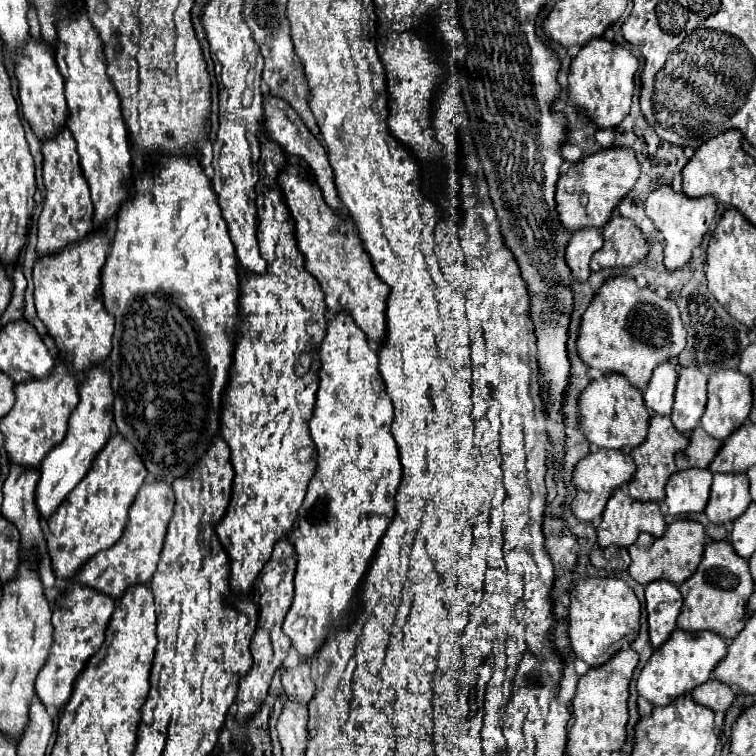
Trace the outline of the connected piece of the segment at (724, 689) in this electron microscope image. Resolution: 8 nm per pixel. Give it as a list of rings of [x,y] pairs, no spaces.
[[[708,679],[708,683],[696,687],[696,691],[692,691],[692,697],[696,703],[710,707],[712,711],[728,711],[734,701],[732,689],[716,679]]]

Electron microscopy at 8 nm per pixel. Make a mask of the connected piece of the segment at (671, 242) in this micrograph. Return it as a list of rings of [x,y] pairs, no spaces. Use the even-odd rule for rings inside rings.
[[[662,185],[648,195],[646,215],[654,221],[656,229],[662,231],[664,235],[664,267],[668,271],[676,271],[690,261],[692,251],[702,243],[704,235],[708,233],[710,223],[716,215],[716,199],[710,195],[690,199],[684,193],[676,193],[672,187]]]

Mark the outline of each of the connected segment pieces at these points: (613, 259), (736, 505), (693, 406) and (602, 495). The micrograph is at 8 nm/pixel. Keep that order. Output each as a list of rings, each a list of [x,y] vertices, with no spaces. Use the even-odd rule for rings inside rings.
[[[612,217],[602,229],[602,237],[604,245],[592,257],[600,267],[630,267],[650,249],[646,235],[626,217]]]
[[[718,473],[710,489],[706,515],[712,523],[728,523],[740,517],[752,503],[746,473]]]
[[[682,367],[678,371],[674,407],[670,417],[674,427],[684,435],[688,435],[700,423],[706,407],[706,383],[708,377],[696,367]]]
[[[598,449],[598,451],[586,455],[584,459],[580,459],[572,473],[572,485],[576,489],[576,497],[570,505],[572,513],[580,521],[592,521],[594,517],[602,515],[608,497],[614,493],[614,489],[628,483],[632,479],[634,471],[636,471],[636,467],[634,467],[632,457],[620,449]]]

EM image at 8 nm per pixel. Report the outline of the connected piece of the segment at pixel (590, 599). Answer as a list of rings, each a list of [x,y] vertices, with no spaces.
[[[582,577],[570,591],[570,643],[590,667],[604,665],[618,649],[630,645],[640,629],[640,603],[626,581],[618,577]]]

